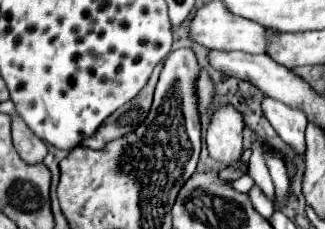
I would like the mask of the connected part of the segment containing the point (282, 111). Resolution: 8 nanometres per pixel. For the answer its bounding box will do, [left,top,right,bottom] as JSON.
[262,98,308,156]

